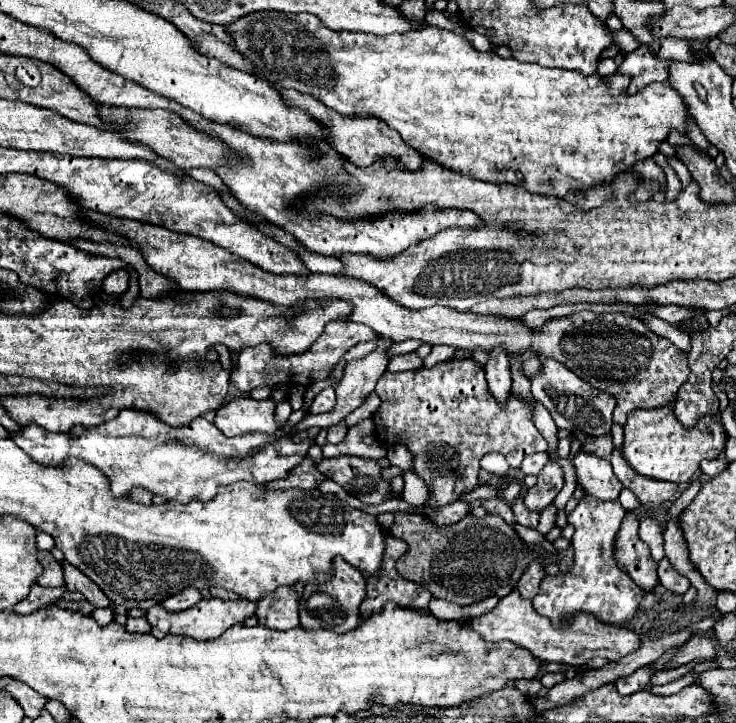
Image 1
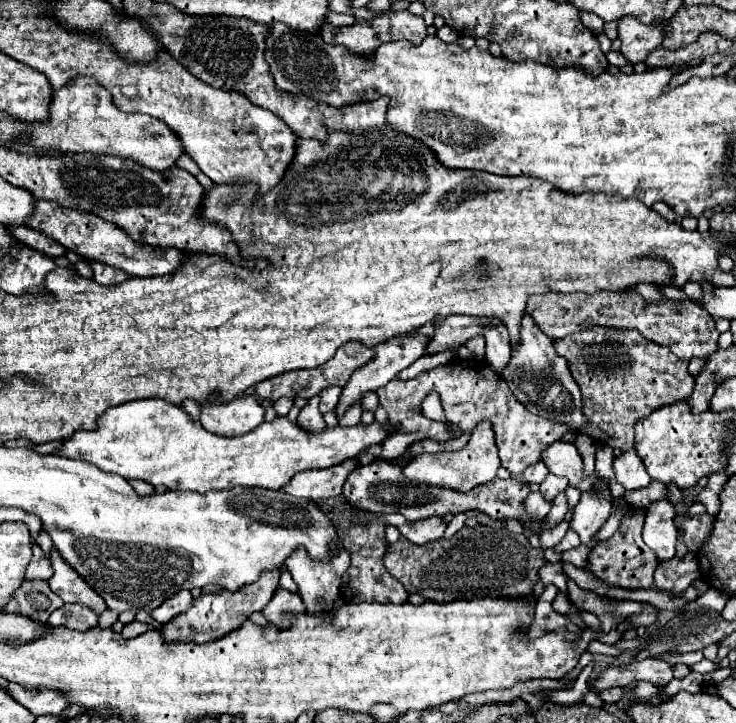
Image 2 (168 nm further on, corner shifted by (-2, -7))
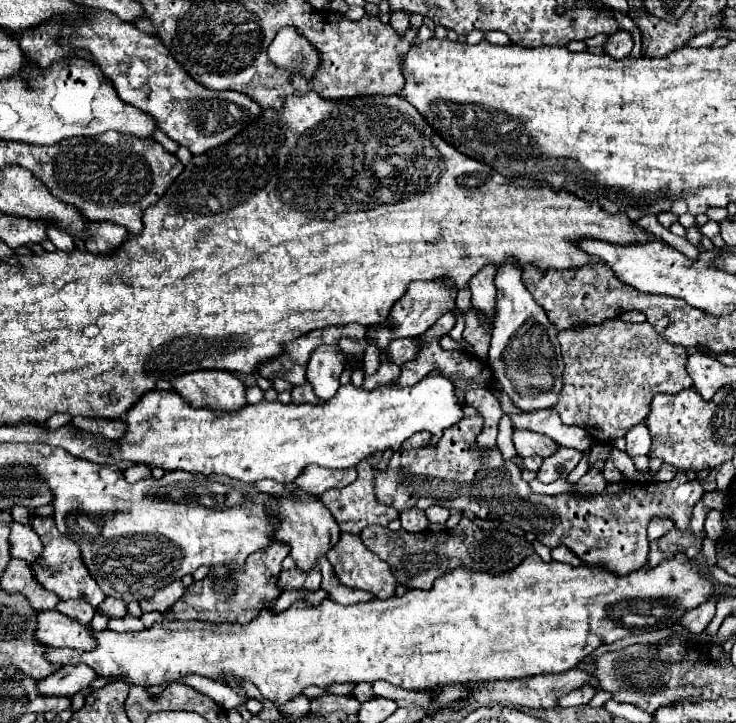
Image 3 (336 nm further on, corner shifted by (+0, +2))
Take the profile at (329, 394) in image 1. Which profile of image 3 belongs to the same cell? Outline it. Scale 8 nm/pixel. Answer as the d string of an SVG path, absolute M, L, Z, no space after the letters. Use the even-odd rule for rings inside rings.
M318 346L308 360L306 378L314 386L314 392L320 400L328 400L336 394L340 374L346 366L346 356L336 346Z

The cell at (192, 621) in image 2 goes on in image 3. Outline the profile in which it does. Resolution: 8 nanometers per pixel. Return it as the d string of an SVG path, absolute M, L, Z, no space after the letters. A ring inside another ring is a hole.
M272 542L272 546L254 552L246 558L244 572L232 570L230 566L210 568L208 576L200 582L194 582L186 588L186 594L172 606L176 620L200 620L212 624L248 624L262 610L270 610L276 598L282 594L278 588L278 576L282 570L282 560L288 556L290 546L282 542Z

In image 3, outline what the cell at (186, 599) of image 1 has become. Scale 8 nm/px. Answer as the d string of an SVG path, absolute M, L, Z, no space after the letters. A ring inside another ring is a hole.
M176 580L170 586L166 586L164 590L158 590L152 598L140 600L140 608L142 608L142 612L166 612L172 608L172 604L176 600L182 598L182 594L184 594L182 580Z

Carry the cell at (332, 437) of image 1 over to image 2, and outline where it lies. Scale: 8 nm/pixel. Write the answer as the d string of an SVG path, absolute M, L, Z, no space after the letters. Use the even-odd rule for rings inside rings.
M360 403L353 405L346 413L338 420L340 426L352 426L361 421L362 409Z

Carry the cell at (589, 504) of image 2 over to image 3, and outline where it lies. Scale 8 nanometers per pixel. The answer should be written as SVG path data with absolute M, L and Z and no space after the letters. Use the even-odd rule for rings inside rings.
M590 468L578 482L576 482L576 490L578 494L600 494L604 488L606 488L606 480L602 476L600 470L596 468Z

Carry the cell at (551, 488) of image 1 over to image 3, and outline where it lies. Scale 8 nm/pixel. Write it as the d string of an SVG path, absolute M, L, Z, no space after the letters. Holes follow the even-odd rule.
M568 448L556 450L550 458L544 460L542 468L538 470L538 480L540 482L554 482L558 478L566 478L576 468L580 458L582 458L580 450L568 450Z

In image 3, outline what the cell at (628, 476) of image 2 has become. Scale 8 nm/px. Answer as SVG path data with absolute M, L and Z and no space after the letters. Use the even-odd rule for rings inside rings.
M640 422L632 426L626 434L626 454L628 456L640 456L650 452L650 434L646 428L646 422Z

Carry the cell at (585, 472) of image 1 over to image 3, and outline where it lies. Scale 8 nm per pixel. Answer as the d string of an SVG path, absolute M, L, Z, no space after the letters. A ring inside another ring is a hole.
M514 430L512 442L514 442L516 454L522 458L534 456L534 454L548 458L550 454L556 452L554 442L548 442L548 438L544 438L544 434L532 434L530 430Z

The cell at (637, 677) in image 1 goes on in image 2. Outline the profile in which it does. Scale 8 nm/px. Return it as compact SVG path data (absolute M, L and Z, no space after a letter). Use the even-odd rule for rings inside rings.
M610 687L610 689L604 689L600 693L600 697L606 703L618 703L620 699L624 699L624 693L626 693L626 689L622 689L622 687Z

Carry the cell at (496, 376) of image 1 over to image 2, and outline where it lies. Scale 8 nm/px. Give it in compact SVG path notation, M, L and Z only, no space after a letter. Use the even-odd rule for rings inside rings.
M498 323L498 327L486 331L486 363L494 373L502 373L510 363L510 337L506 325Z

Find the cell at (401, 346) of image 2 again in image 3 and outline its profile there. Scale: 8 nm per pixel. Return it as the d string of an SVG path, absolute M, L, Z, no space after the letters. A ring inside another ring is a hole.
M430 280L430 282L410 282L406 294L392 306L390 310L390 322L392 326L374 326L368 330L368 336L380 346L380 350L384 352L384 346L388 346L388 342L396 340L396 338L406 338L410 334L424 334L424 330L428 330L442 314L450 312L456 304L456 292L454 292L454 284L448 280Z

